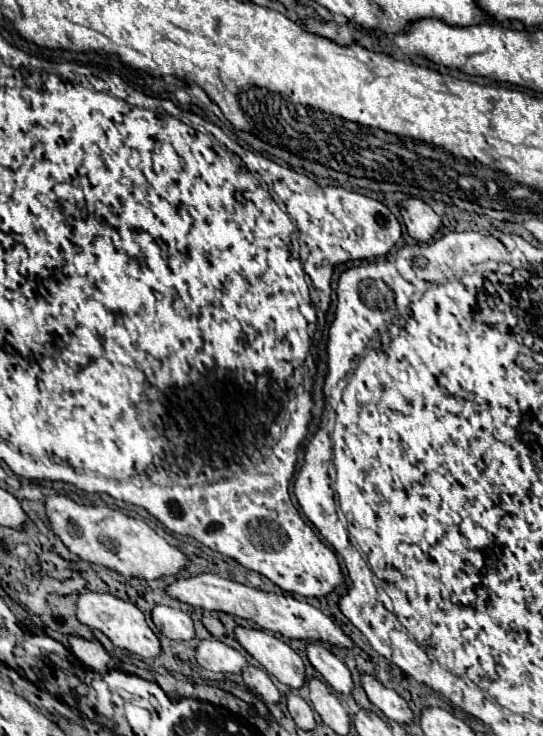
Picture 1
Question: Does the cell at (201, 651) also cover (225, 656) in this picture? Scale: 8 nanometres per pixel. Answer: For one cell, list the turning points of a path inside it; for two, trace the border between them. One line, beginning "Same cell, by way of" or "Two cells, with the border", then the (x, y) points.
Same cell, by way of (213, 656)

